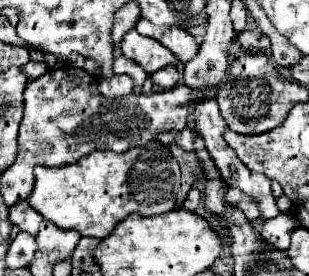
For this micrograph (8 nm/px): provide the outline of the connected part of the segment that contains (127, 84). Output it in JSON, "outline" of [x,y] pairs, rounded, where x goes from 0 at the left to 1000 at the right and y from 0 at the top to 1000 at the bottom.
{"outline":[[[359,275],[320,290],[320,341],[340,355],[392,355],[430,333],[430,290],[417,275]]]}

